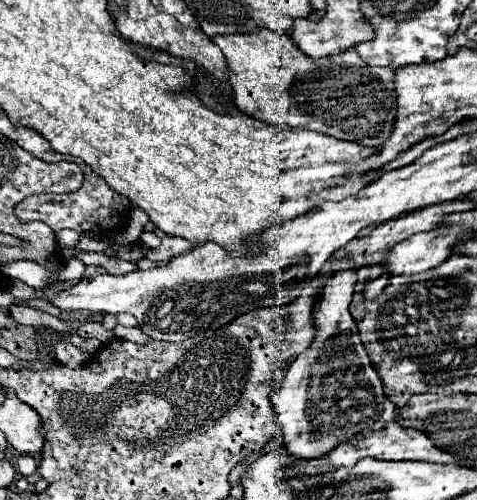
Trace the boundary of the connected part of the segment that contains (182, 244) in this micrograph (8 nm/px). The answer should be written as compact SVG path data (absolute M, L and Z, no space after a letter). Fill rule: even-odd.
M164 236L164 238L162 238L162 244L160 244L158 248L146 252L146 258L152 260L152 262L164 262L164 260L170 260L170 258L174 258L174 256L180 256L180 254L190 252L190 248L194 248L194 244L190 244L190 242L184 240L184 238Z

